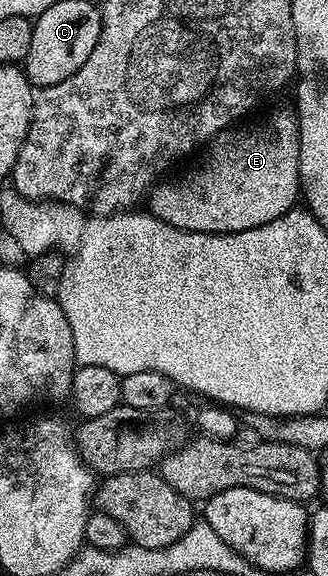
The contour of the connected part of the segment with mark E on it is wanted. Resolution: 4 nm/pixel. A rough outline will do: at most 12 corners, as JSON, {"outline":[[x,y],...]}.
{"outline":[[293,114],[227,129],[149,192],[176,229],[227,235],[300,199]]}

